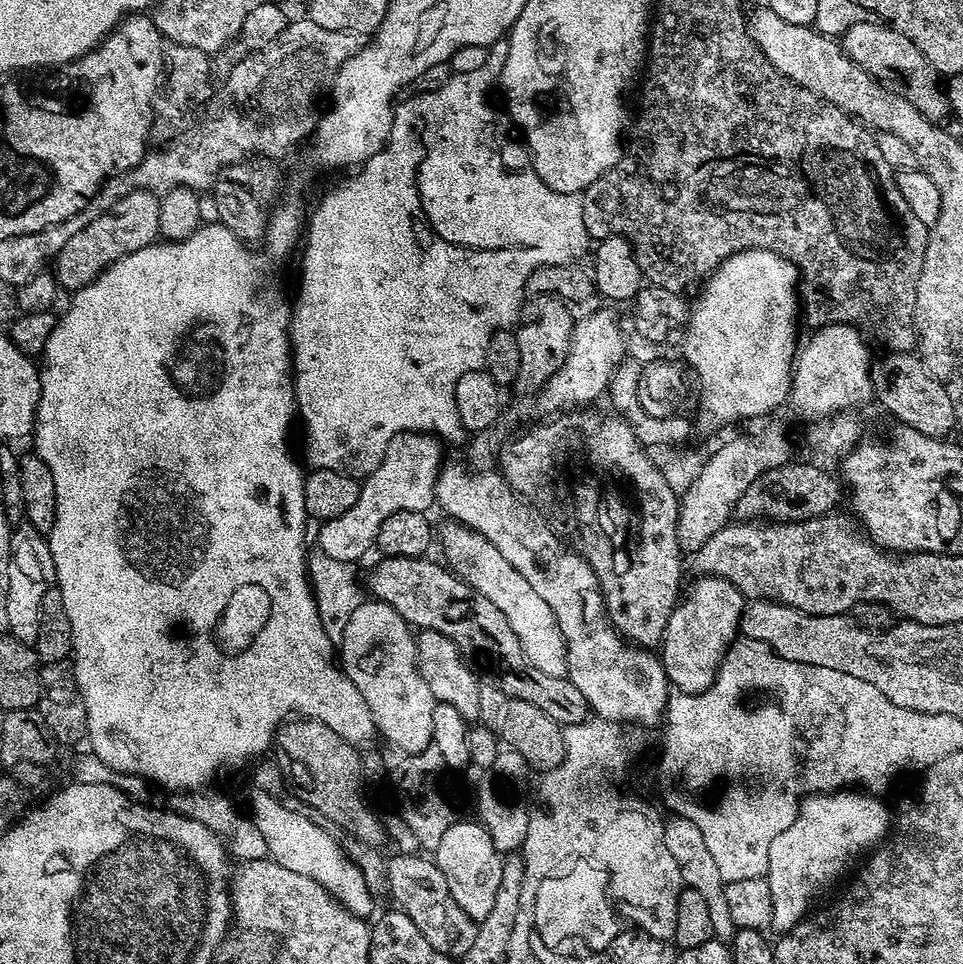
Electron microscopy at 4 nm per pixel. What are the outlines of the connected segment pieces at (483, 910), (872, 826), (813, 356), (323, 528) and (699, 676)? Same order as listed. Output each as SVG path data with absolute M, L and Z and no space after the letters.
M461 819L450 825L434 851L434 859L438 870L442 870L446 878L446 886L450 886L450 894L454 894L454 902L458 902L458 906L462 906L472 920L479 922L486 918L494 908L505 857L494 846L483 824L471 824Z
M841 790L807 797L801 803L796 820L790 822L790 826L786 826L786 830L782 830L782 834L778 834L774 842L770 842L766 879L770 886L772 928L780 934L789 932L797 922L809 915L813 907L812 899L822 895L855 862L856 856L863 857L869 850L875 849L889 831L890 808L875 795L865 794L860 790Z
M831 324L813 331L805 344L803 341L794 361L790 393L791 407L796 407L798 415L824 422L873 399L874 356L868 353L868 344L860 332L854 324Z
M403 432L393 438L380 457L380 465L363 477L358 502L354 502L346 514L319 525L320 533L316 536L319 551L335 560L357 562L368 551L373 551L378 526L382 526L390 514L402 510L427 513L436 499L436 478L442 467L440 448L441 441L427 432Z
M704 574L692 584L692 589L683 593L682 599L670 614L670 622L666 622L664 638L658 645L658 655L668 675L668 683L676 692L688 692L691 696L705 692L714 682L720 669L720 663L733 640L740 631L740 619L744 613L746 597L726 578L715 574Z

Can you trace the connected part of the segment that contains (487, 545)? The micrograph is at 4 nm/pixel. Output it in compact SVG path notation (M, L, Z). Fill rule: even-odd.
M448 522L441 532L439 529L438 540L444 543L445 558L443 557L443 559L451 565L456 575L466 581L478 594L490 598L490 602L494 602L494 606L498 606L498 610L502 610L502 614L506 614L506 622L510 626L510 630L514 630L514 634L518 634L522 654L528 664L534 666L534 670L542 670L542 674L550 674L550 678L567 677L568 645L564 643L564 635L560 633L560 627L556 624L550 606L546 606L546 602L542 602L542 598L538 598L536 591L530 587L530 582L526 582L526 578L522 578L522 574L518 574L518 570L514 570L514 566L510 566L510 562L506 562L506 558L502 558L499 550L483 534L475 532L472 528L466 528L459 522Z

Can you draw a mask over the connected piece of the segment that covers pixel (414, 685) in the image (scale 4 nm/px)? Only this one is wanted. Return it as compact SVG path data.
M375 598L361 602L358 610L350 614L346 630L338 641L338 664L344 675L350 678L350 682L358 686L358 694L362 694L381 737L385 736L394 747L401 748L404 754L420 752L431 744L434 706L438 701L434 694L430 694L430 686L426 686L422 674L418 674L414 632L404 621L402 614L398 614L398 610Z

